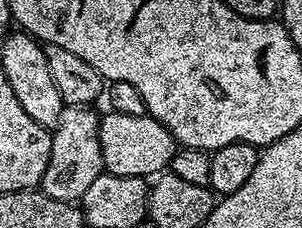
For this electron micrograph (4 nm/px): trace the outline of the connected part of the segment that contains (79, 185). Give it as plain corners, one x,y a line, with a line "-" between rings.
65,105
62,115
58,115
58,123
51,130
50,163
46,163
46,171
38,186
40,192
50,195
50,199
79,202
90,183
105,172
100,146
101,114
96,111
86,105

